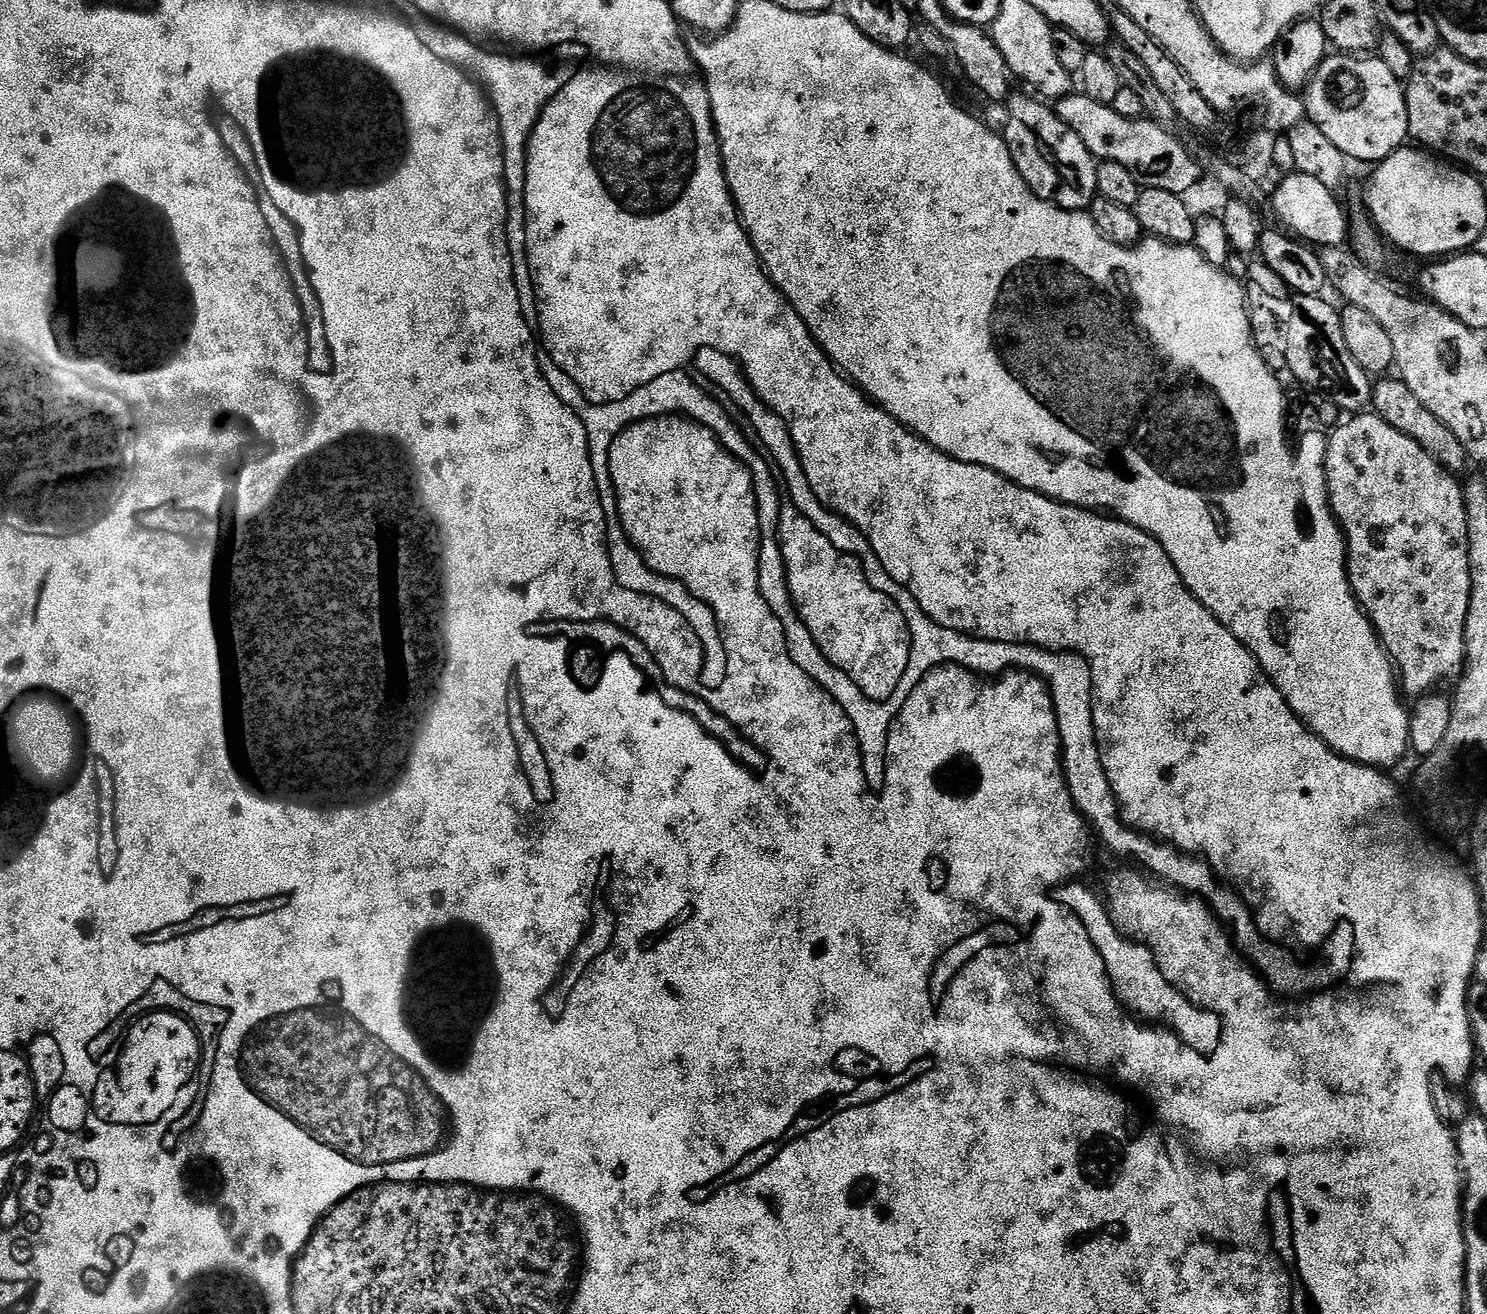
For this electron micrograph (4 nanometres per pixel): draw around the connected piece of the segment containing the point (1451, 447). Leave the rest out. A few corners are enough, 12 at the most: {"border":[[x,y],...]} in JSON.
{"border":[[1377,379],[1375,415],[1414,438],[1449,472],[1470,464],[1464,443],[1404,380]]}

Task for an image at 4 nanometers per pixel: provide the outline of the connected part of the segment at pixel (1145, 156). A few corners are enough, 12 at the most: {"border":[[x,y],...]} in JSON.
{"border":[[1083,94],[1054,104],[1097,161],[1141,188],[1184,192],[1202,172],[1172,130]]}

